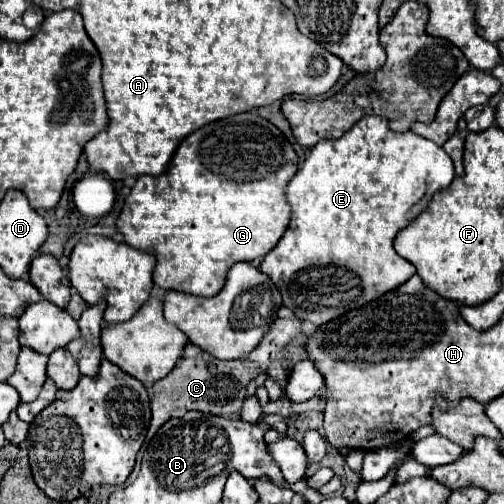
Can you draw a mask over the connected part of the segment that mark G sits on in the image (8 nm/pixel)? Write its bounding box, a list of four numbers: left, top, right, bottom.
[116,113,298,297]

